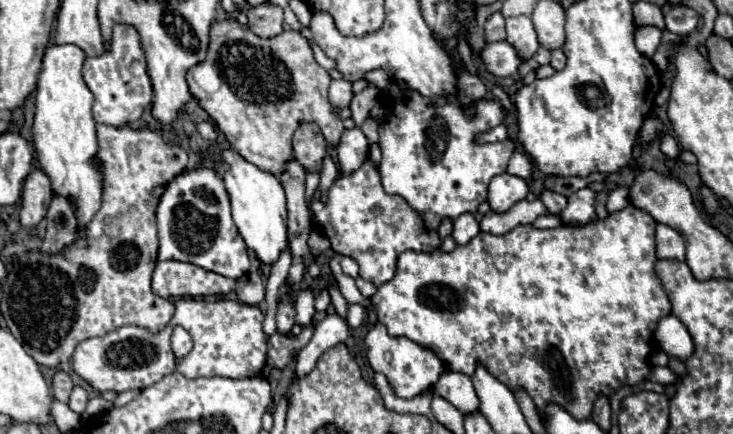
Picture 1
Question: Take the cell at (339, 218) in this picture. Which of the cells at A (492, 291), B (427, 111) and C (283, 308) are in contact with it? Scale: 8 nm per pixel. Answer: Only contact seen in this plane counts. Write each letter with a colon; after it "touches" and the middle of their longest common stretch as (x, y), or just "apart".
A: touches (400, 255)
B: touches (404, 200)
C: apart

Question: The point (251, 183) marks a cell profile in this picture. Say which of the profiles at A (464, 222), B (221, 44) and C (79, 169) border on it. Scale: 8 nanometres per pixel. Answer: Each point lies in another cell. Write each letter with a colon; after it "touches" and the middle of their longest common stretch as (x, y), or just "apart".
A: apart
B: touches (253, 162)
C: apart

